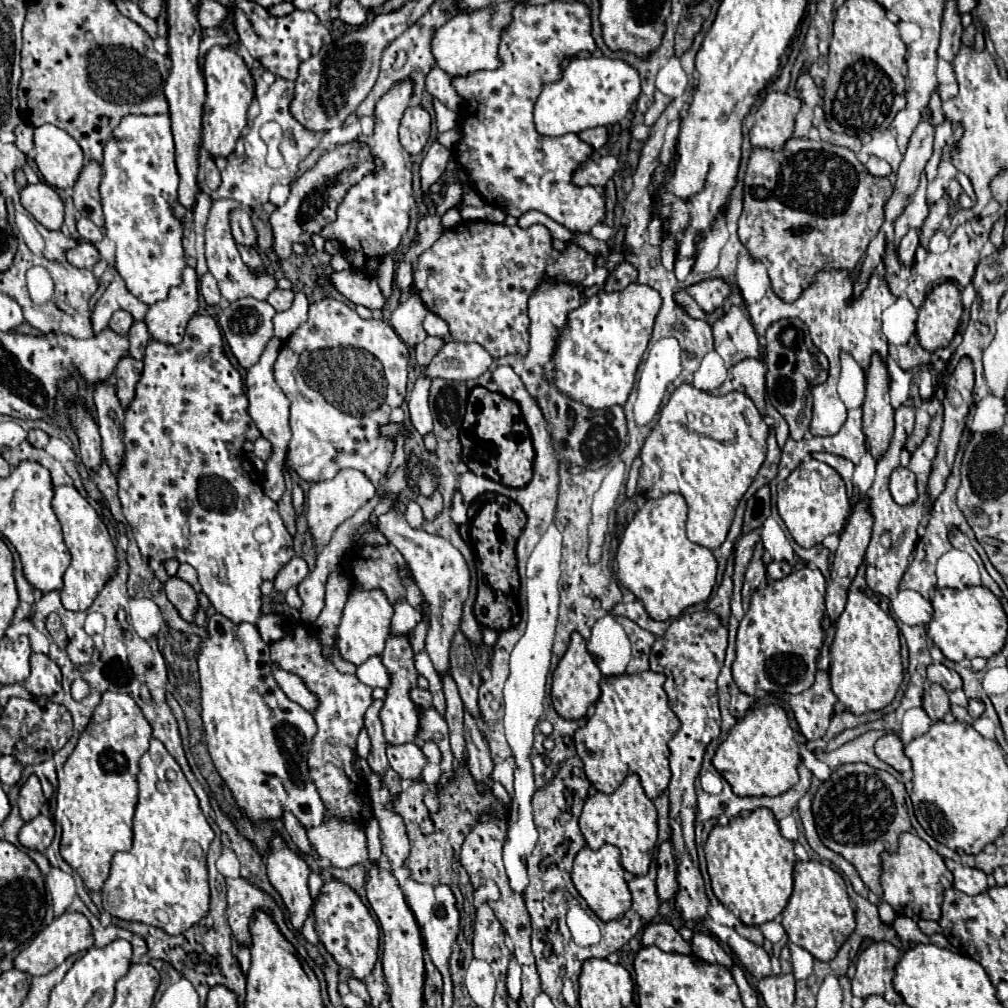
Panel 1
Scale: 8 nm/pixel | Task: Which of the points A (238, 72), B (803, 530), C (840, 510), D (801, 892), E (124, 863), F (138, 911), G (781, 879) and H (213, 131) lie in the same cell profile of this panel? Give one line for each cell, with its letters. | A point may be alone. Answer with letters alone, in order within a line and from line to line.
A H
B C
D
E F
G

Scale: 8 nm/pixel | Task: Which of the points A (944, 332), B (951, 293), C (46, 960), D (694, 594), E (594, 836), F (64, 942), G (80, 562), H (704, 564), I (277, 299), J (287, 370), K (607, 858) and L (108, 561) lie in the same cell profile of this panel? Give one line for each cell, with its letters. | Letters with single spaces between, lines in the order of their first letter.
A B
C F
D H
E
G L
I
J
K

